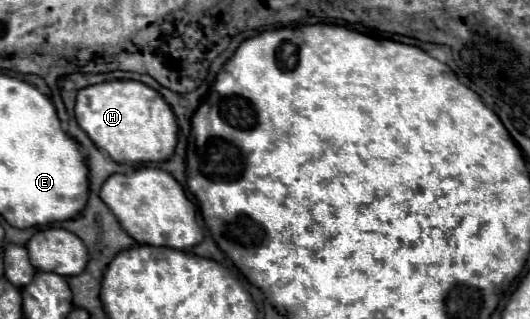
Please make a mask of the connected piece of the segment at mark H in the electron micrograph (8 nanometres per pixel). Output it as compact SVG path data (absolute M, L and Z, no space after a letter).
M105 81L77 93L75 117L91 141L117 163L167 161L177 145L177 119L167 101L139 81Z

